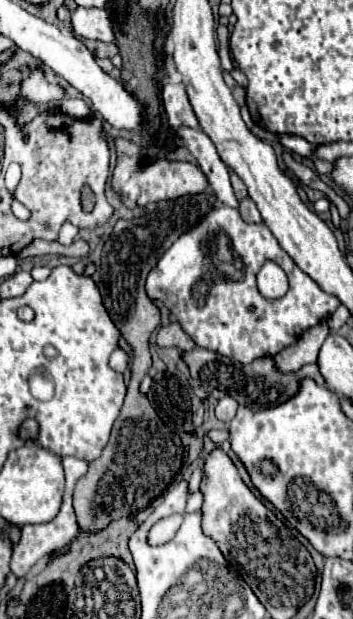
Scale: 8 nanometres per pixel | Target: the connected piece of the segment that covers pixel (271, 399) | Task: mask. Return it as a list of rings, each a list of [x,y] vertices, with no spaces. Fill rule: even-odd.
[[[195,348],[193,352],[183,354],[183,360],[187,362],[191,376],[195,380],[199,380],[201,388],[207,394],[211,394],[217,400],[223,396],[231,396],[239,402],[239,406],[245,406],[249,410],[265,410],[267,406],[279,406],[279,404],[287,402],[289,398],[295,396],[295,388],[299,388],[301,380],[305,380],[305,378],[313,378],[319,386],[325,386],[325,380],[319,374],[317,364],[307,364],[293,372],[279,372],[275,366],[275,360],[269,356],[259,358],[251,364],[241,364],[241,362],[229,360],[227,356],[211,352],[207,348]]]

